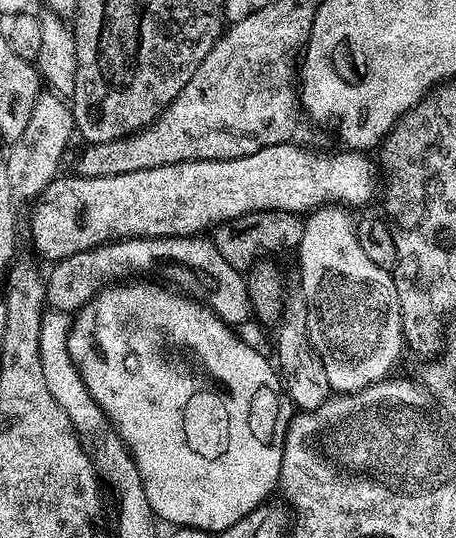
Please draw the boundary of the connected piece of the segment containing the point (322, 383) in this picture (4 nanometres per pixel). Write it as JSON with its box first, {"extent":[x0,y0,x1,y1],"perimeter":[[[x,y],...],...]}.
{"extent":[276,293,332,410],"perimeter":[[[289,293],[284,303],[284,314],[281,316],[276,332],[276,359],[279,371],[283,376],[286,393],[292,399],[293,405],[300,410],[313,410],[331,395],[332,389],[326,375],[325,364],[318,355],[310,340],[308,324],[308,302],[303,293]]]}

